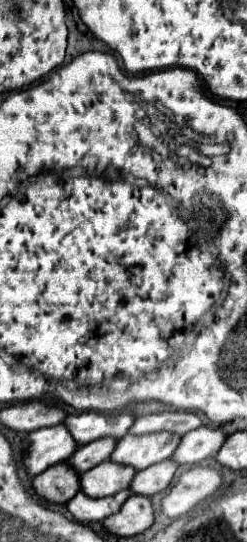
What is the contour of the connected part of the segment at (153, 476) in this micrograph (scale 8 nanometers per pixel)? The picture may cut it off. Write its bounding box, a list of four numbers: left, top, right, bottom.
[131,459,175,495]

